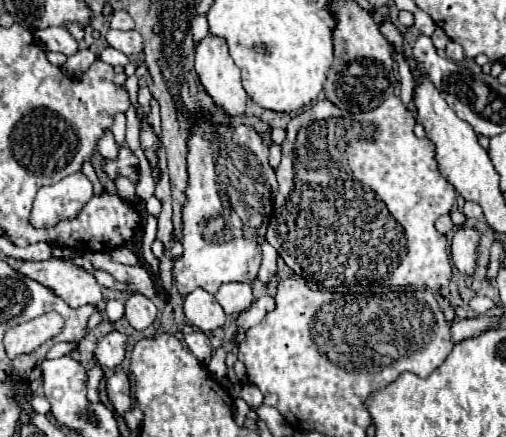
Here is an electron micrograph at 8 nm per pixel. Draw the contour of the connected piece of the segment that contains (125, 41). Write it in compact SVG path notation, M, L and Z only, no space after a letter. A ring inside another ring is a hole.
M111 28L105 38L107 38L109 46L113 46L115 50L119 50L119 52L123 52L127 56L131 56L131 54L139 56L143 52L143 38L141 38L141 34L137 30L123 32L123 30L113 30Z

